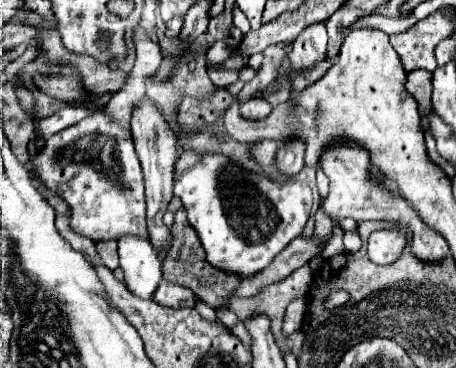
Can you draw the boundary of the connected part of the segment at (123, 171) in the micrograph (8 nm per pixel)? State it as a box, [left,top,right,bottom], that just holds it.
[28,29,162,243]

